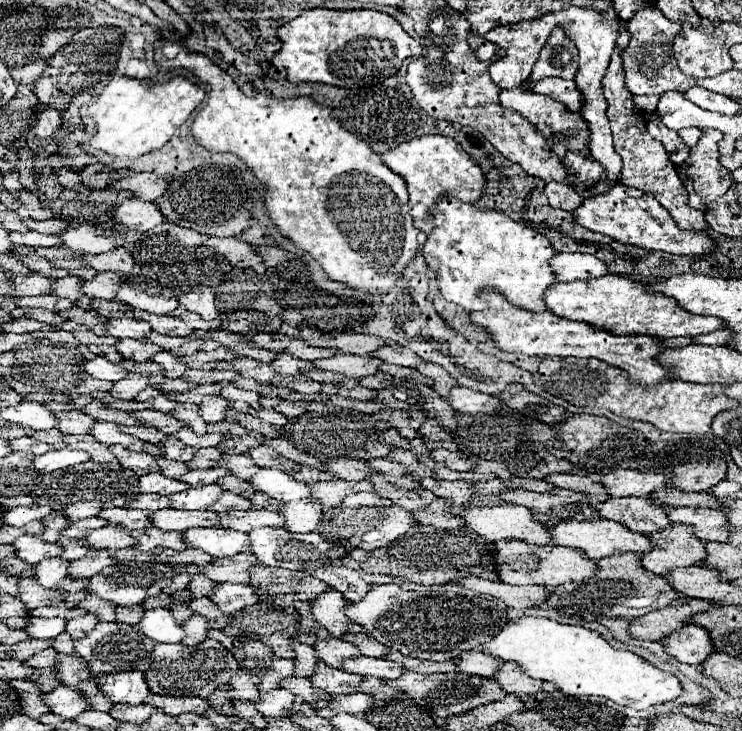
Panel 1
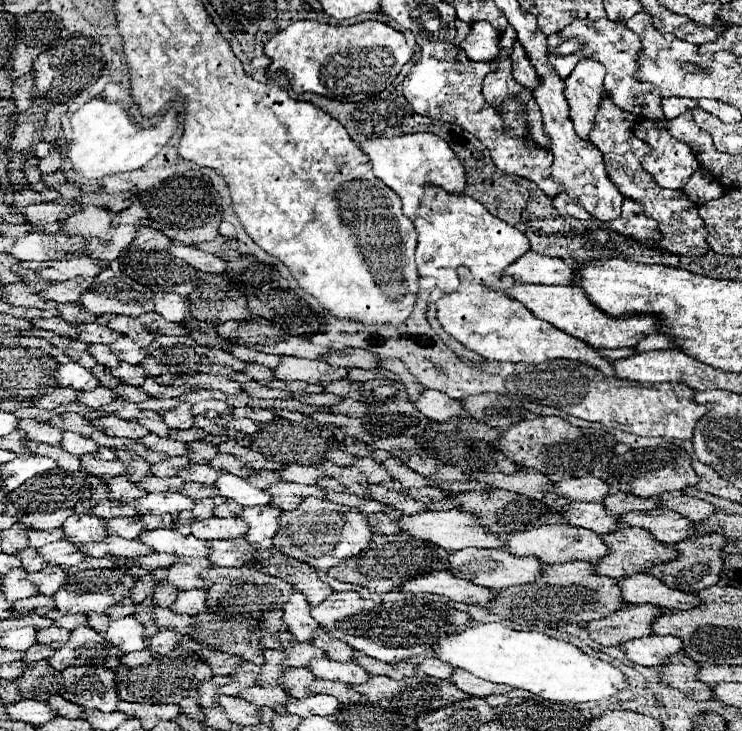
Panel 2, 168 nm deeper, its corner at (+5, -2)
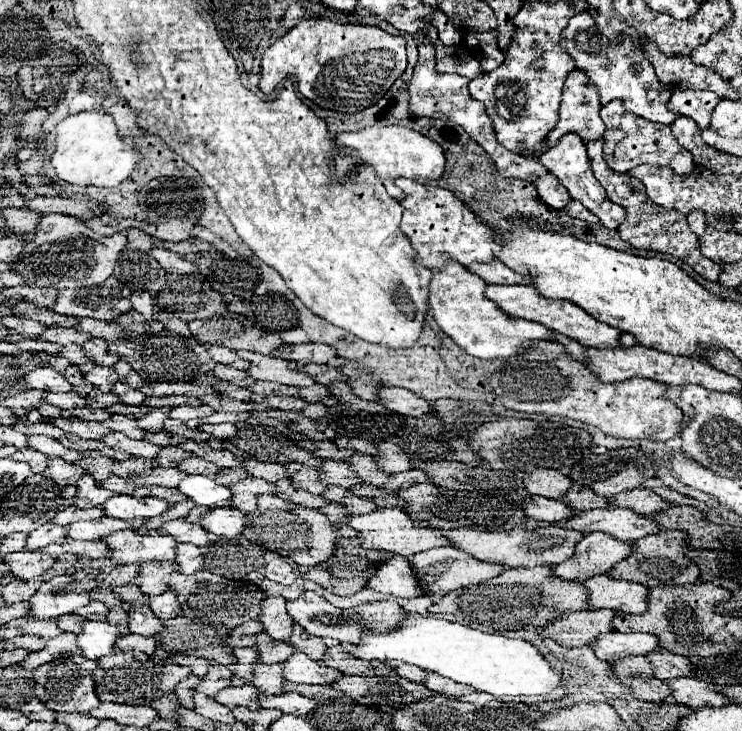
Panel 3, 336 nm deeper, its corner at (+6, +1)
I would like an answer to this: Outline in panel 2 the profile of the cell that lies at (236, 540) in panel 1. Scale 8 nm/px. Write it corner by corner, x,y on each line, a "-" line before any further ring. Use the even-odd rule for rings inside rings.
159,528
159,530
145,530
137,538
139,542
153,548
153,552
167,552
177,556
205,556
207,542
195,540
191,534
185,536
173,528

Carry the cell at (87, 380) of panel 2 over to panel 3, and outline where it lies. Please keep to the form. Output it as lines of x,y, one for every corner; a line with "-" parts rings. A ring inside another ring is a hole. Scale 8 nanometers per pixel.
54,367
34,369
24,379
28,387
32,389
44,389
44,391
72,391
74,389
74,385
64,377
64,373
58,373

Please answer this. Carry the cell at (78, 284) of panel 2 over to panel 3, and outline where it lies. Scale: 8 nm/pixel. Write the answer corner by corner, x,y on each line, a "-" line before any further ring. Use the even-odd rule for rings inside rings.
20,285
20,287
2,289
2,295
14,297
14,299
26,299
26,301
32,301
32,303
36,303
40,307
50,307
50,305
54,305
54,297
58,297
58,291
50,289
50,287
26,287
26,285

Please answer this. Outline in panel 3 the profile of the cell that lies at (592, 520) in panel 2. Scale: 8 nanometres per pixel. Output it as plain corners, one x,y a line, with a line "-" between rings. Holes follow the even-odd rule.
526,497
524,511
546,523
562,523
566,517
574,517
574,509
560,499
546,499
546,497

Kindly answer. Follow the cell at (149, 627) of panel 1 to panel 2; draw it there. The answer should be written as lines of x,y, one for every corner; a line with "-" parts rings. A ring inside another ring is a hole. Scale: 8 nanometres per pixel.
125,616
119,618
115,622
109,622
107,632
103,634
103,638
115,646
121,652
133,652
133,650
143,650
145,648
145,626
139,624
133,616

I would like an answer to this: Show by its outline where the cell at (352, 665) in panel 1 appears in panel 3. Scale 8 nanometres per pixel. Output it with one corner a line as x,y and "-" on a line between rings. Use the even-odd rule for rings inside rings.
294,653
284,661
284,677
294,683
312,683
312,685
332,685
342,673
338,669
326,667
320,661
312,661
304,653

